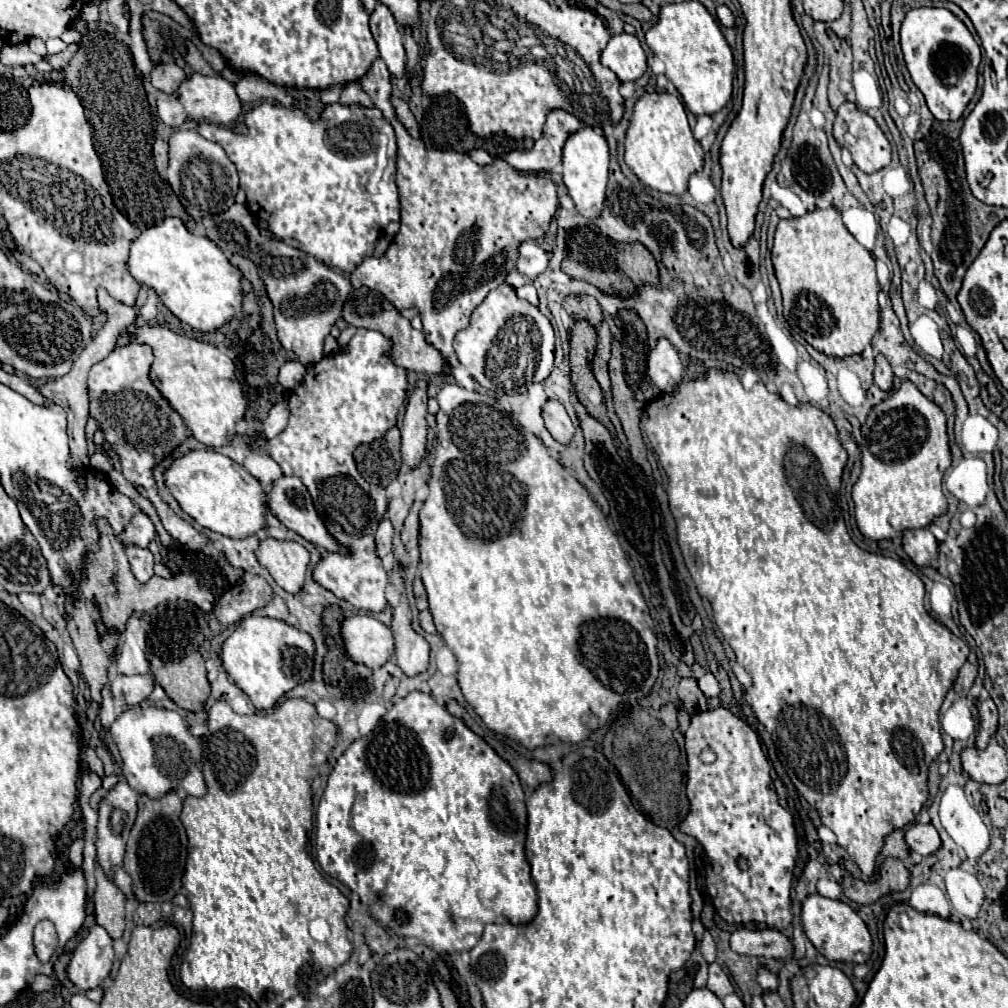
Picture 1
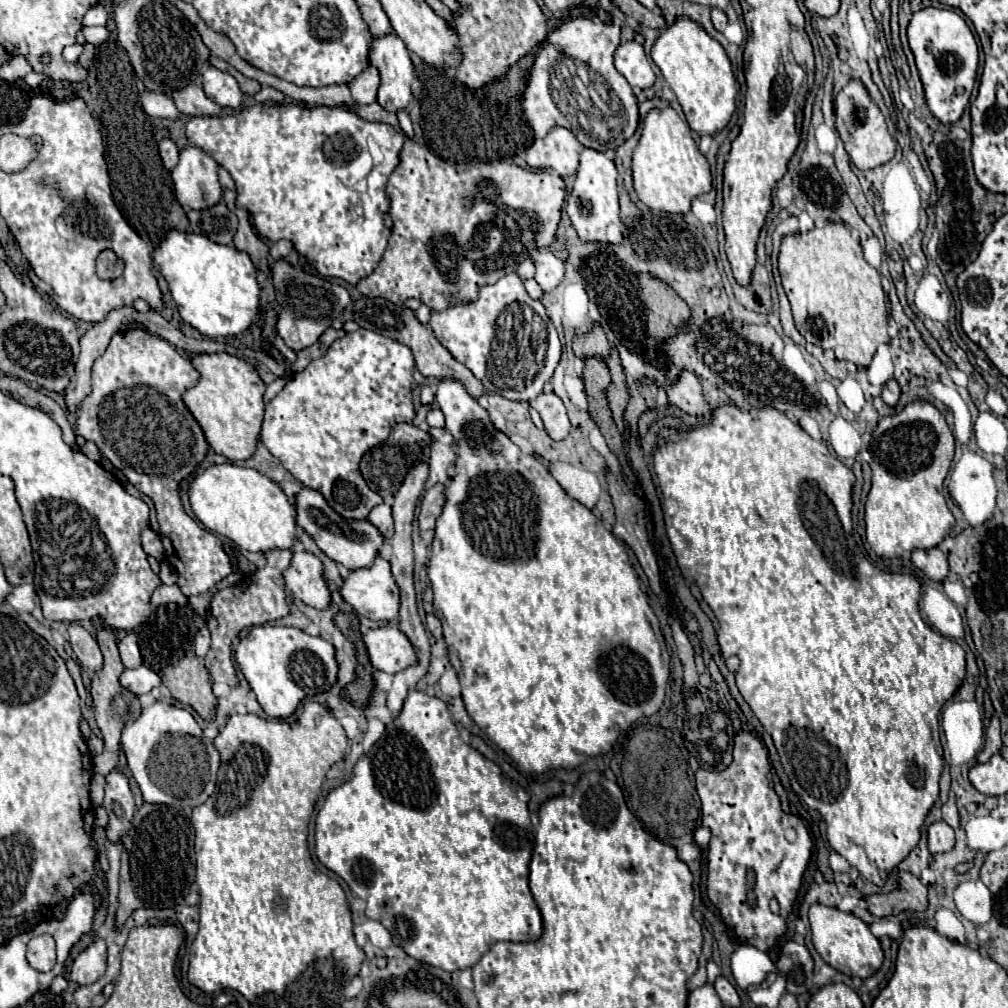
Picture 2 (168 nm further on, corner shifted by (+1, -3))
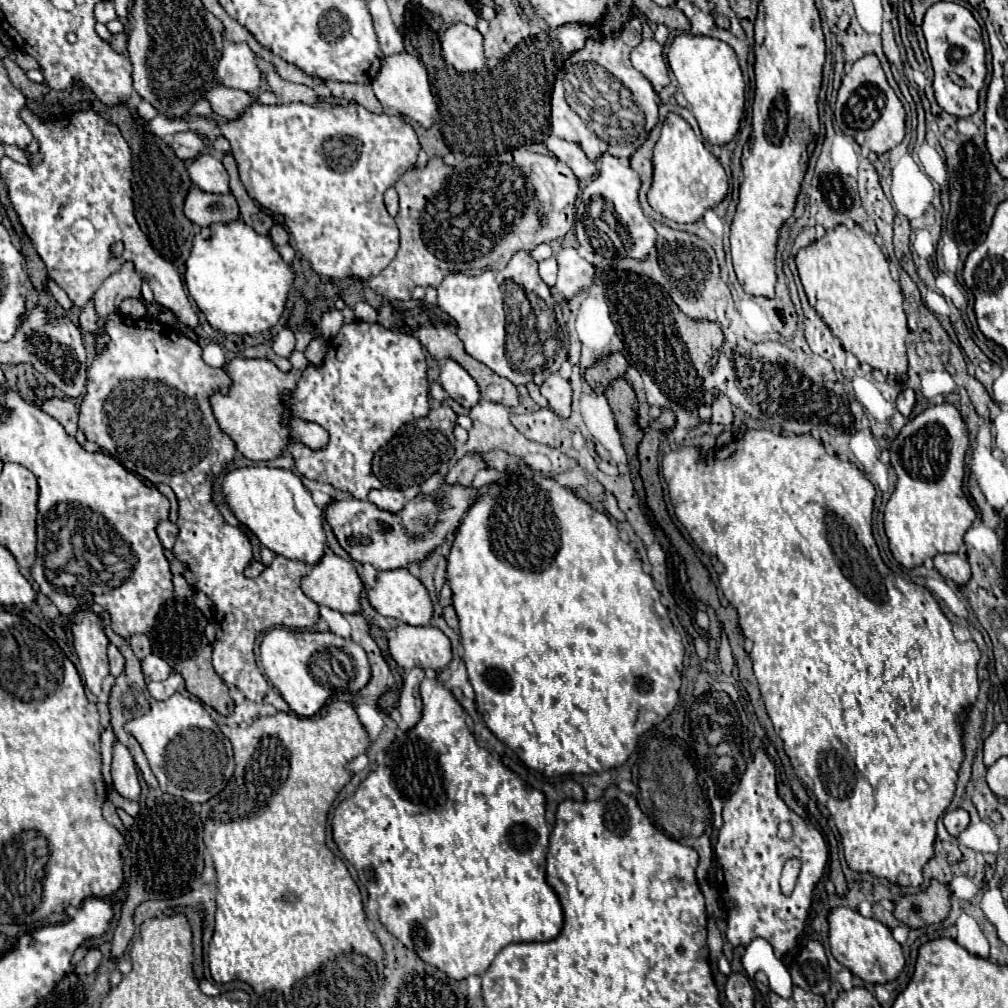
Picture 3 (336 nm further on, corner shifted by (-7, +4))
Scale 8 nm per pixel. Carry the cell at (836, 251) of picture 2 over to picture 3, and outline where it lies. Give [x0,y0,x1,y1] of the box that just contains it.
[794,224,908,376]

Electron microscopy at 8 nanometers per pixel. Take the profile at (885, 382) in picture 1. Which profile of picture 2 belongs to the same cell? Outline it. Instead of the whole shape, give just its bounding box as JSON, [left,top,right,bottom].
[882,379,900,407]

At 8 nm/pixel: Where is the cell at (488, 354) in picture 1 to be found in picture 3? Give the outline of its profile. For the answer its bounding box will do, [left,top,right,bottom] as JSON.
[438,252,568,386]

